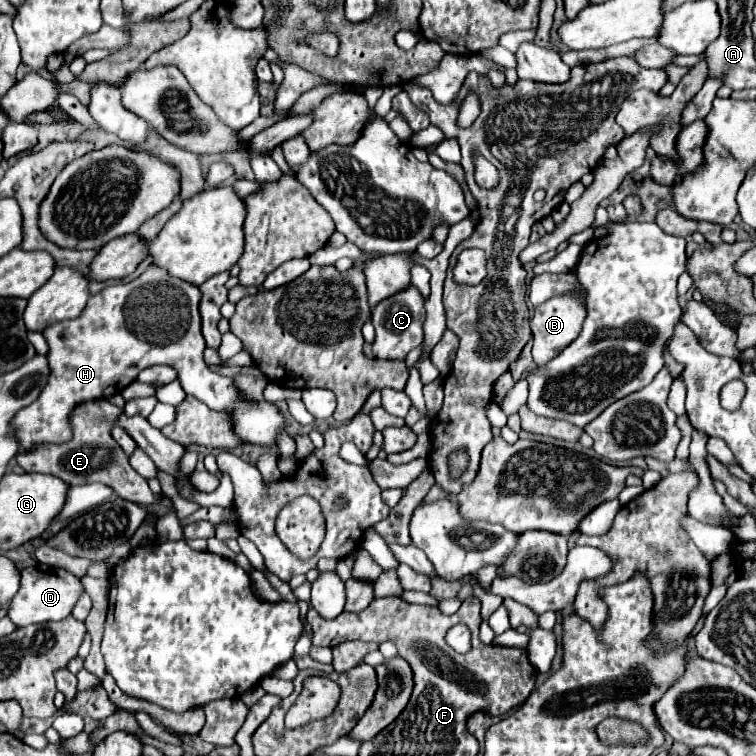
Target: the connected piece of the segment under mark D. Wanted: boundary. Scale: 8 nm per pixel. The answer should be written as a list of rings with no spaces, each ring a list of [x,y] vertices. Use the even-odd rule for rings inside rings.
[[[46,564],[30,566],[20,570],[20,590],[16,592],[14,600],[10,600],[8,618],[16,626],[28,626],[36,622],[48,622],[48,620],[62,620],[72,614],[72,608],[76,600],[82,594],[82,582],[74,574],[66,572],[64,568],[52,568]]]

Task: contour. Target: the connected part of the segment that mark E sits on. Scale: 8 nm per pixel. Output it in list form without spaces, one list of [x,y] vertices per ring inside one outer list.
[[[106,398],[92,400],[92,402],[82,402],[78,404],[72,414],[70,414],[70,426],[72,426],[72,440],[66,444],[38,444],[30,452],[22,452],[16,456],[16,462],[24,468],[24,472],[42,472],[42,474],[52,474],[68,482],[70,486],[74,484],[90,484],[90,482],[102,482],[114,492],[130,502],[136,504],[156,504],[162,500],[162,496],[156,496],[150,488],[148,482],[130,468],[126,452],[118,448],[116,440],[110,436],[110,430],[118,422],[122,410],[114,404],[110,404]]]

